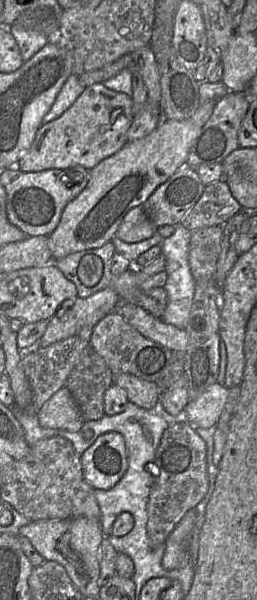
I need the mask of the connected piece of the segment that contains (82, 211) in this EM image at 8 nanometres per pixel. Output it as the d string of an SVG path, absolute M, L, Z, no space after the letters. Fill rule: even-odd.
M200 103L195 114L186 120L163 119L150 134L127 142L115 154L90 169L86 187L66 205L58 226L48 236L53 263L75 252L100 248L111 242L124 216L132 208L142 206L158 186L187 165L190 149L212 115L216 103Z

